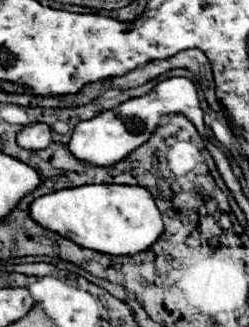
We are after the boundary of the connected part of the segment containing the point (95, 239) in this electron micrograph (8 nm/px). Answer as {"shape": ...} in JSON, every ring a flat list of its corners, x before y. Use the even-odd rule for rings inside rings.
{"shape":[[82,185,52,191,34,199,30,217,86,249,108,255,136,255,152,247,162,235,162,215,148,189,136,185]]}

